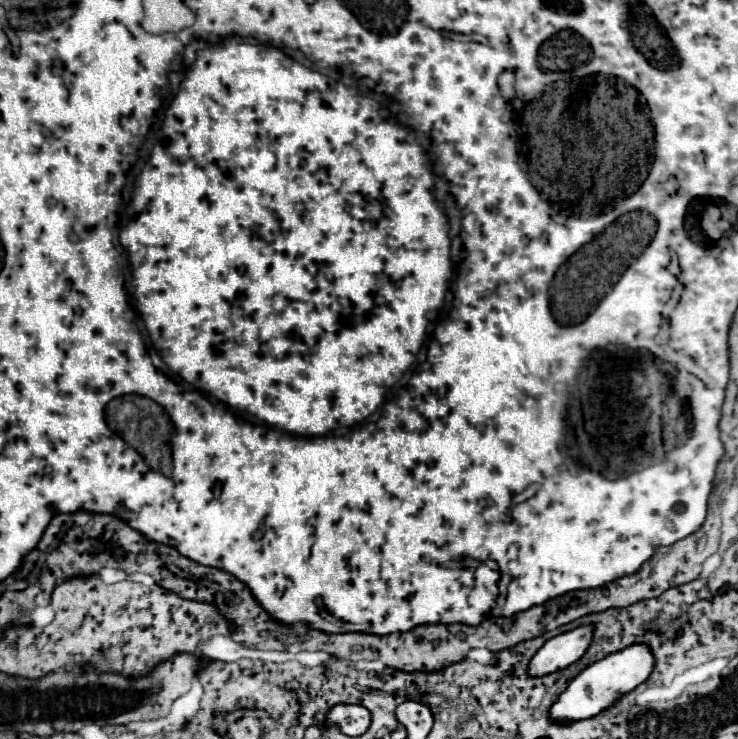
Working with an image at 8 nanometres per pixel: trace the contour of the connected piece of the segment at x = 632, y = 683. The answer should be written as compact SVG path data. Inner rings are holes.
M631 644L631 648L623 648L623 652L613 652L611 656L605 656L603 660L587 666L577 678L571 680L567 690L551 706L551 720L573 722L599 714L601 710L613 706L613 702L619 700L625 692L631 692L633 688L643 684L653 672L653 666L655 666L655 656L651 648L647 648L647 644Z

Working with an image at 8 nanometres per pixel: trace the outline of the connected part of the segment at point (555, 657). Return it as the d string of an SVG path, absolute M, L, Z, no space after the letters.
M591 624L579 626L575 630L563 632L551 640L545 642L543 648L537 650L529 664L529 674L531 676L545 676L555 670L567 668L569 664L577 662L585 650L591 644Z

